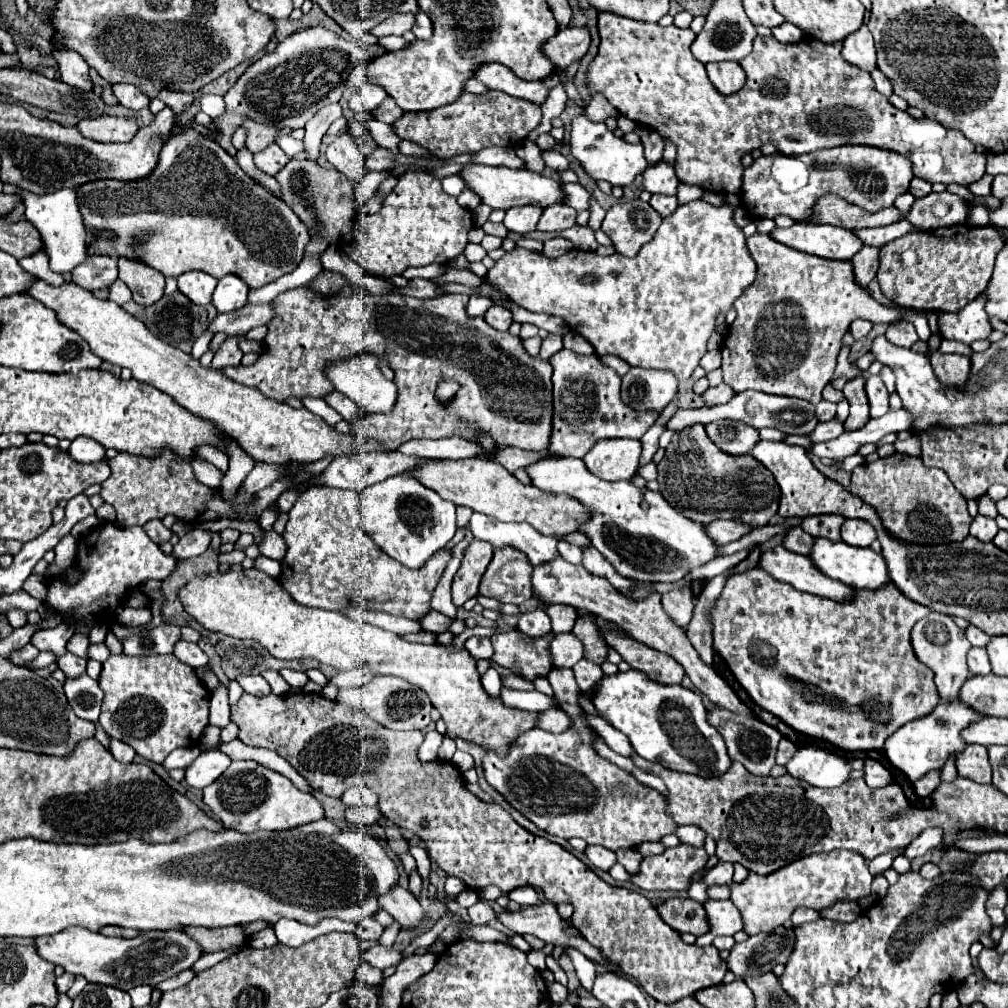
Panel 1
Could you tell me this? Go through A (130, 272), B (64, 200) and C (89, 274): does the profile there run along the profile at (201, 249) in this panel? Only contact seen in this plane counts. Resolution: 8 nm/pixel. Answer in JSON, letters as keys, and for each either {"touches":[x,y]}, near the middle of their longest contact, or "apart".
{"A":{"touches":[144,263]},"B":{"touches":[82,221]},"C":{"touches":[103,254]}}

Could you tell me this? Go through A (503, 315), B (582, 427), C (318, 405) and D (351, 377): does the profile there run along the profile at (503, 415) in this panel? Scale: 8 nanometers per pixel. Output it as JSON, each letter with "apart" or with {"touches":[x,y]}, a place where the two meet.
{"A":{"touches":[493,326]},"B":{"touches":[550,431]},"C":{"touches":[312,397]},"D":{"touches":[346,360]}}

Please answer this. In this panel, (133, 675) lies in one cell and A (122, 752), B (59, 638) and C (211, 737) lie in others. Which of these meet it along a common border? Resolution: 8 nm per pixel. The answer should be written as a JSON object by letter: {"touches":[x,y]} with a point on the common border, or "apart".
{"A":{"touches":[125,743]},"B":"apart","C":{"touches":[202,734]}}

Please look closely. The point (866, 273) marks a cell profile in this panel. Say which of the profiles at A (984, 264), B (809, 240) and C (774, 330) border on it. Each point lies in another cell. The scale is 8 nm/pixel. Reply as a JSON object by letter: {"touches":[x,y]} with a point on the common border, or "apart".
{"A":{"touches":[878,262]},"B":{"touches":[856,252]},"C":{"touches":[855,277]}}

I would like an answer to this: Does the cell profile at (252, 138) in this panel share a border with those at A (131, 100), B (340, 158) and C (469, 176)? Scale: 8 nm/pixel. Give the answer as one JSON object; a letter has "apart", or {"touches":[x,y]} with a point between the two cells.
{"A":"apart","B":"apart","C":"apart"}

